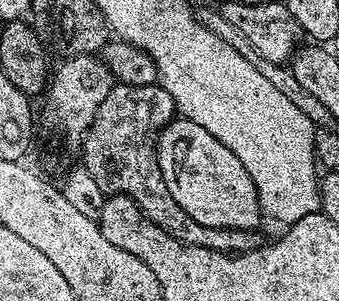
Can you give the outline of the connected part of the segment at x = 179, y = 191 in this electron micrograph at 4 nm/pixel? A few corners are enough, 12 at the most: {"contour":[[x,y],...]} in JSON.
{"contour":[[188,117],[160,131],[159,177],[185,215],[255,231],[253,179]]}

